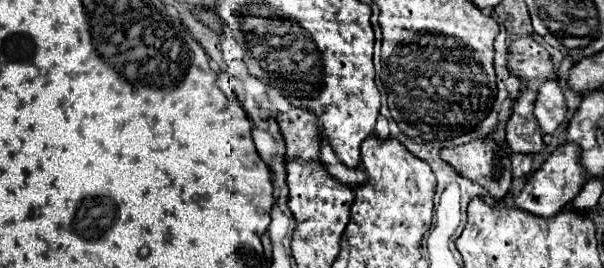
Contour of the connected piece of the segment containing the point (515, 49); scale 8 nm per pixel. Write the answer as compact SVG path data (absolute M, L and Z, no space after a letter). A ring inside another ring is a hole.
M519 38L511 44L511 58L507 60L507 68L529 84L547 82L555 74L553 58L543 48L543 44L533 38Z

